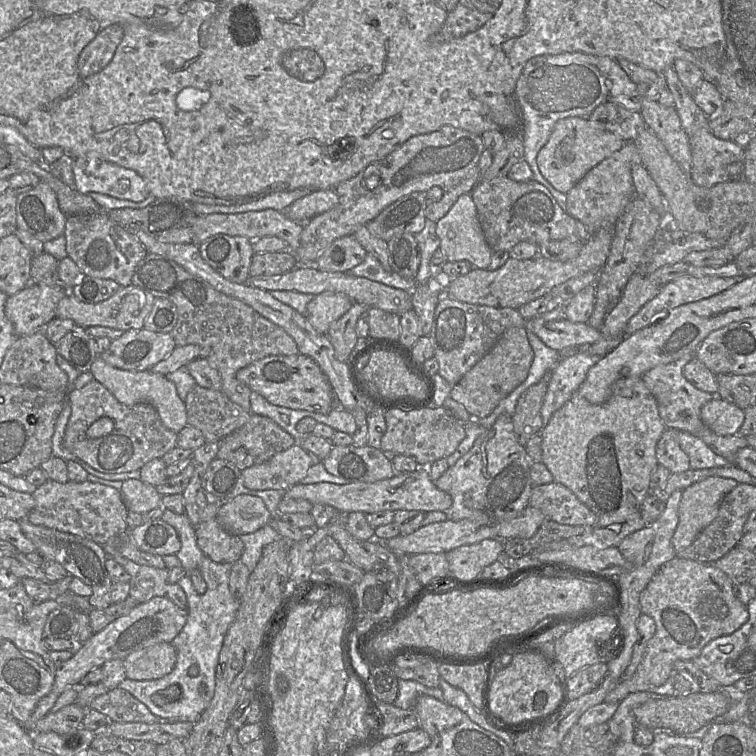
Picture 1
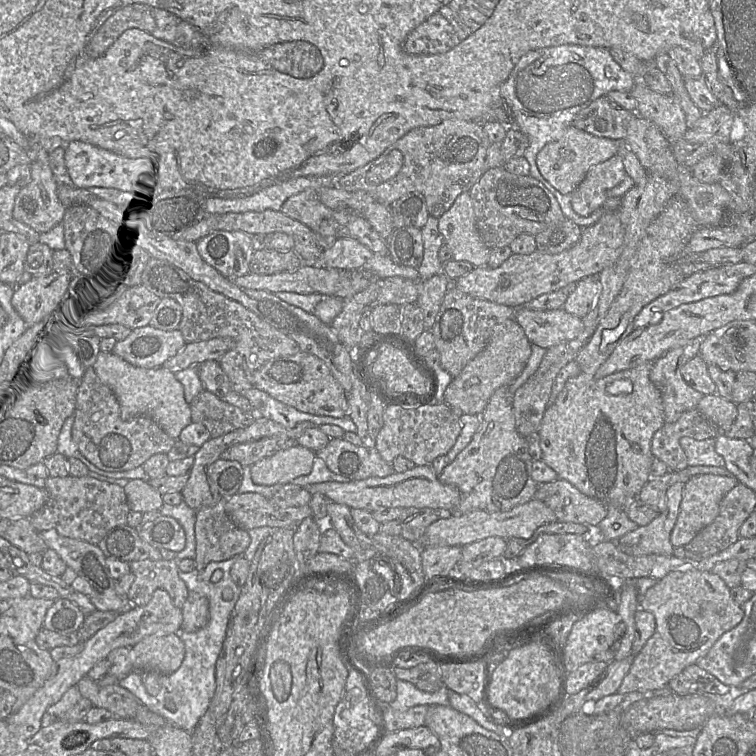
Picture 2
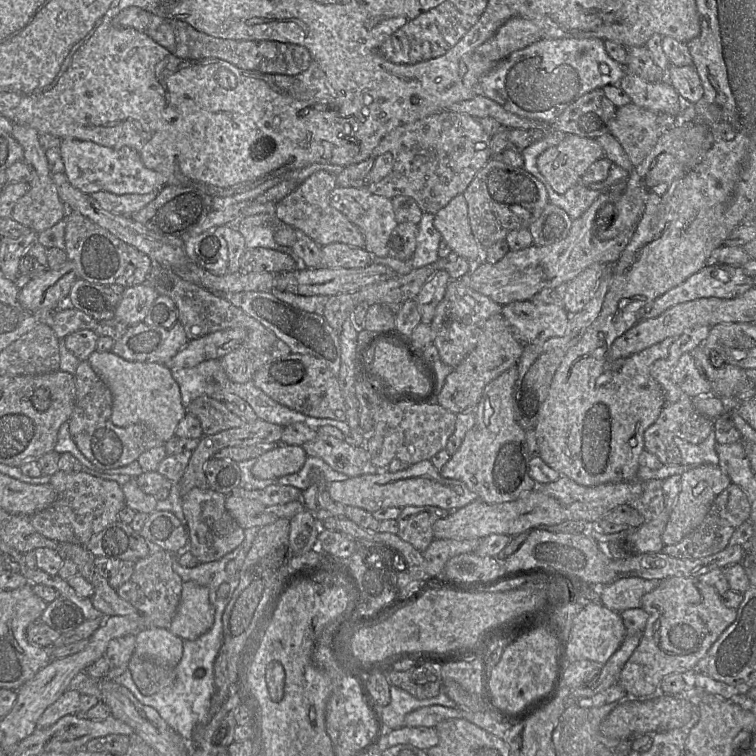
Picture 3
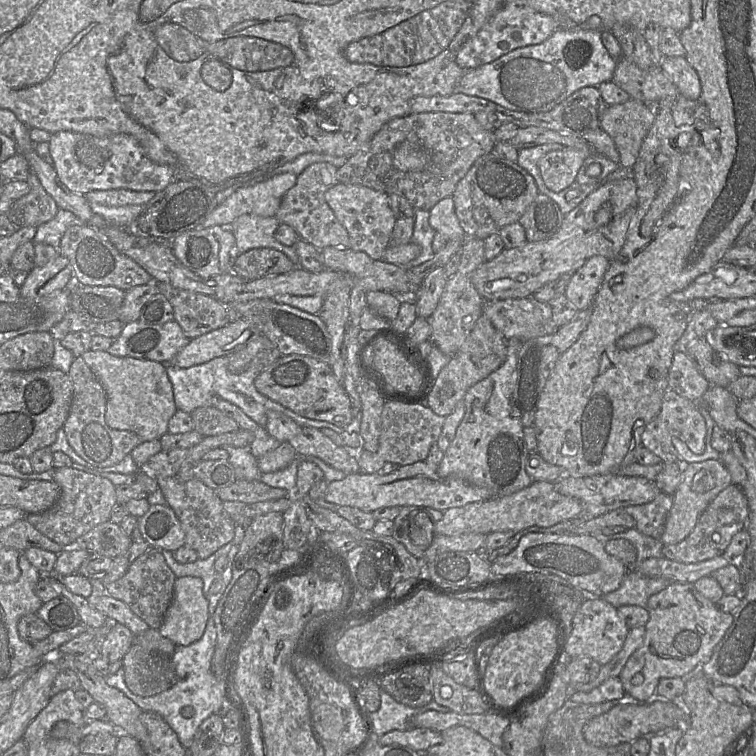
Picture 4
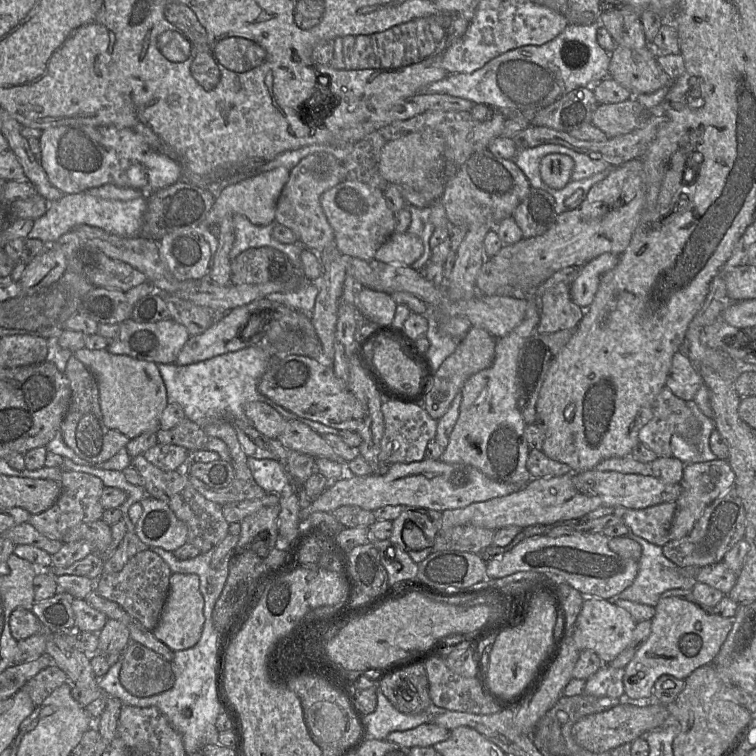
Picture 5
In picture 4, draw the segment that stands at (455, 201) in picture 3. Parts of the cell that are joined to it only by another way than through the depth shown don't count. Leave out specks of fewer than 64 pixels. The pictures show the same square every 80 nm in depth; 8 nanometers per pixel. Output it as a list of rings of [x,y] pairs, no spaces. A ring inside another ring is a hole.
[[[451,196],[443,198],[430,210],[431,227],[447,240],[463,240],[467,237],[455,213],[454,201]]]

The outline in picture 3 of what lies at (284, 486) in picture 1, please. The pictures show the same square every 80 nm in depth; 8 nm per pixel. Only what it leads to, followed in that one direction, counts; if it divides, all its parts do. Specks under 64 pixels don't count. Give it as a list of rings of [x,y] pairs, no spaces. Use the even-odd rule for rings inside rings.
[[[279,441],[279,445],[256,458],[252,474],[258,479],[278,479],[282,476],[298,472],[308,455],[299,445],[287,445]]]

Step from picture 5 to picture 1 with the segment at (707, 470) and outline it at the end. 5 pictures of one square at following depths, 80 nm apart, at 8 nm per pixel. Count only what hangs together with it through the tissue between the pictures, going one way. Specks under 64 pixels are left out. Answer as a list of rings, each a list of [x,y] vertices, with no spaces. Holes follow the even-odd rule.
[[[711,476],[682,491],[678,524],[671,538],[675,552],[693,543],[699,533],[716,518],[724,496],[737,485],[734,479]]]

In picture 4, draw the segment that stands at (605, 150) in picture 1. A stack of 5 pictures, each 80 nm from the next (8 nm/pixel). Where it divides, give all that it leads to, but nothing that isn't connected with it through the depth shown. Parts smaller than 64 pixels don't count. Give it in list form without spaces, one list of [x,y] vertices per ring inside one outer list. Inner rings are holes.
[[[565,147],[543,155],[538,161],[541,177],[553,192],[560,192],[575,182],[584,160],[593,152],[591,147]]]

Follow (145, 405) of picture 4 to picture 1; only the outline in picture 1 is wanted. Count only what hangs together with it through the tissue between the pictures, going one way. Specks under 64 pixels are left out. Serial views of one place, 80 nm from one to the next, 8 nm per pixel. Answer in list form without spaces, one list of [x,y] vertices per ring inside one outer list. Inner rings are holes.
[[[100,355],[92,363],[90,372],[94,379],[107,388],[120,403],[126,406],[138,403],[152,405],[157,410],[164,425],[173,432],[178,433],[187,425],[185,403],[178,396],[175,384],[168,380],[165,375],[151,370],[129,371],[118,369],[107,364]]]

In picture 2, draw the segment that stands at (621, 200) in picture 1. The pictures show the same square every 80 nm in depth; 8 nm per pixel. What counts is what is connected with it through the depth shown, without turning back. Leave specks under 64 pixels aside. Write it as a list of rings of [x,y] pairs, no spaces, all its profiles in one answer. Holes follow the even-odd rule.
[[[619,154],[590,168],[583,181],[571,194],[573,210],[588,216],[601,208],[608,199],[607,192],[627,176]]]

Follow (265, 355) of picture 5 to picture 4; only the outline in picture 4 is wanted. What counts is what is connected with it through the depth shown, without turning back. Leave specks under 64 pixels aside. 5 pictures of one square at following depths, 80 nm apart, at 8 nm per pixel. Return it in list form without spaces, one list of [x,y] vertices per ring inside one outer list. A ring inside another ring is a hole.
[[[226,356],[216,357],[206,363],[194,365],[189,368],[166,365],[166,371],[173,387],[175,405],[178,410],[186,413],[191,413],[196,408],[202,406],[215,406],[215,401],[224,399],[241,408],[253,421],[262,427],[266,425],[267,412],[277,411],[291,418],[302,427],[310,426],[317,429],[329,428],[337,433],[345,431],[343,428],[330,422],[300,416],[259,393],[254,381],[263,369],[264,367],[249,367],[240,374],[234,374],[228,369],[228,358]]]

